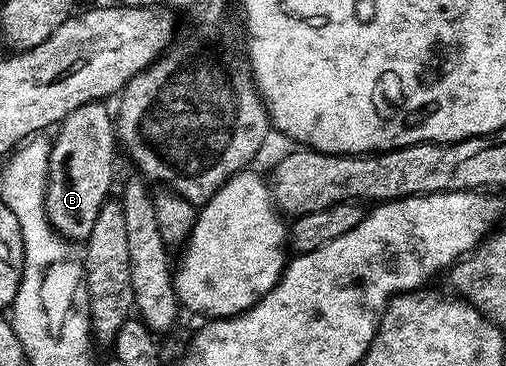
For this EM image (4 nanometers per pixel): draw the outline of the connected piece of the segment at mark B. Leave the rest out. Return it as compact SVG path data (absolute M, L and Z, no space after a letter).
M102 102L76 106L72 114L64 117L57 125L58 137L53 137L50 146L50 161L46 175L46 216L50 219L50 227L57 235L67 241L84 242L92 234L92 226L96 226L96 214L100 214L103 204L111 195L110 183L114 180L114 148L116 149L116 120Z

